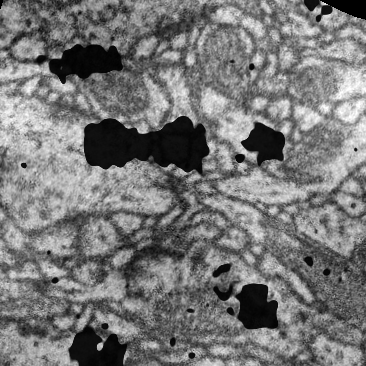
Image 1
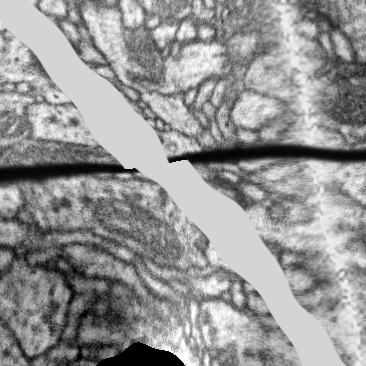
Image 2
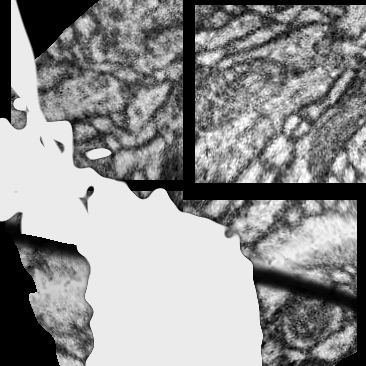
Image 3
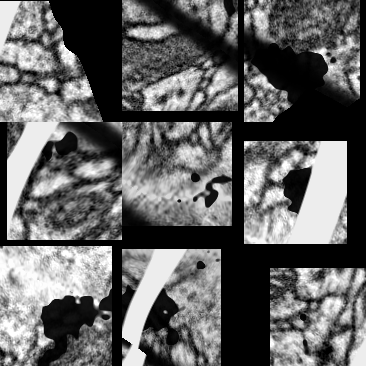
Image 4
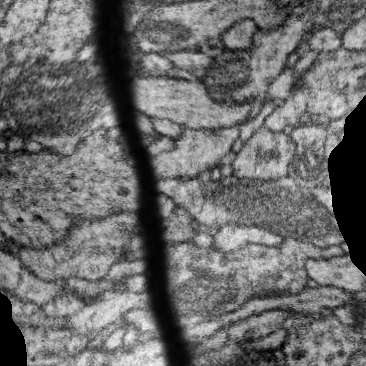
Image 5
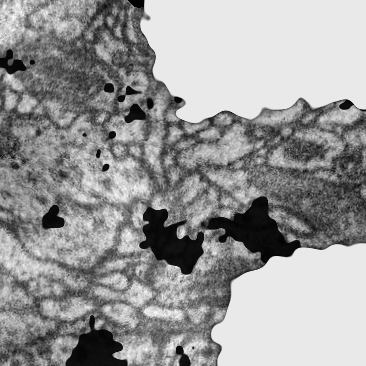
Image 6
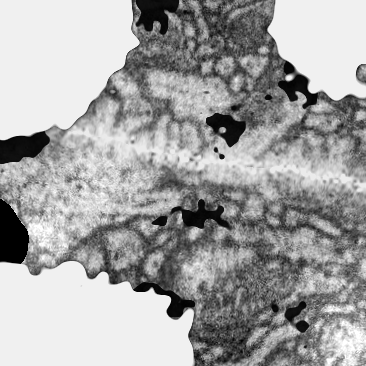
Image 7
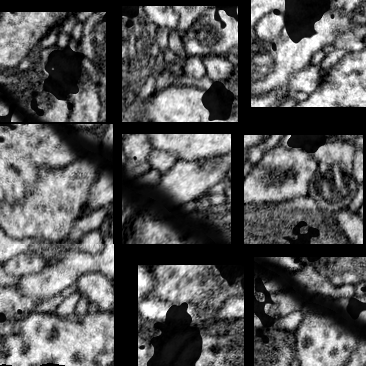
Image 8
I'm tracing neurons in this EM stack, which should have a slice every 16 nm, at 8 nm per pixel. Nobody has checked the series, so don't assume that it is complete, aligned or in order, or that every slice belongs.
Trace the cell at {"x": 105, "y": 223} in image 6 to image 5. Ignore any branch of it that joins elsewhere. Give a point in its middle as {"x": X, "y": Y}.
{"x": 87, "y": 254}

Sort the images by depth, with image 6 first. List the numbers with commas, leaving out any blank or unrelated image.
6, 8, 5, 4, 2, 1, 7, 3

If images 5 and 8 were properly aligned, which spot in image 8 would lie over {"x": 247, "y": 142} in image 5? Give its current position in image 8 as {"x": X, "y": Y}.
{"x": 257, "y": 164}

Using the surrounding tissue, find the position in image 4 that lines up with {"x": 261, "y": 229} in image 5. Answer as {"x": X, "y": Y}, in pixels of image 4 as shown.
{"x": 150, "y": 40}

